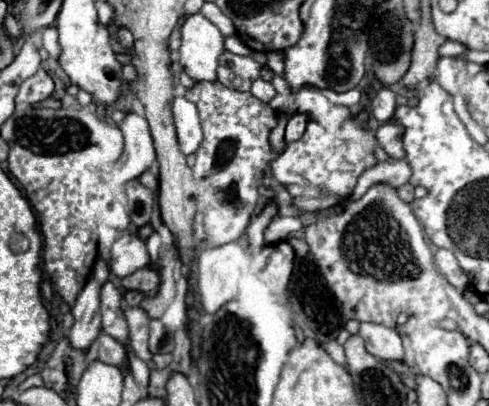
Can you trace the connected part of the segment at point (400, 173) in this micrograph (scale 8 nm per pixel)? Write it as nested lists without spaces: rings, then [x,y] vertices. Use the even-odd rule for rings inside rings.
[[[404,160],[378,162],[374,168],[366,170],[360,176],[360,180],[352,192],[352,200],[358,200],[368,188],[372,188],[376,184],[388,184],[392,188],[400,188],[410,180],[410,174],[412,174],[412,170]]]

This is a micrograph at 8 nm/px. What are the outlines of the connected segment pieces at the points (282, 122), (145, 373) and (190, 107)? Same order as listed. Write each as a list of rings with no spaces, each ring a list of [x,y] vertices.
[[[282,112],[280,116],[278,116],[278,124],[276,124],[276,128],[272,128],[272,132],[270,132],[270,148],[272,148],[272,154],[282,154],[284,152],[284,148],[286,148],[286,142],[284,142],[284,130],[286,130],[286,124],[288,124],[288,114],[286,112]]]
[[[126,346],[126,352],[128,352],[128,356],[130,356],[130,368],[132,368],[134,380],[136,380],[140,386],[148,388],[148,384],[150,384],[150,370],[148,370],[146,362],[140,360],[140,358],[136,358],[136,356],[132,354],[132,350],[130,350],[130,346]]]
[[[176,96],[172,110],[174,110],[174,126],[178,132],[180,150],[186,156],[194,154],[202,142],[202,128],[200,128],[200,118],[198,118],[196,106],[192,102],[188,102],[184,96]]]

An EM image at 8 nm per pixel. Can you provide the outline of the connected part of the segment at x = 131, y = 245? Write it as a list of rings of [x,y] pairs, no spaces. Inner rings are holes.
[[[124,234],[120,236],[110,252],[110,272],[124,278],[144,266],[148,266],[150,258],[148,258],[148,250],[146,250],[146,242],[140,240],[134,234]]]

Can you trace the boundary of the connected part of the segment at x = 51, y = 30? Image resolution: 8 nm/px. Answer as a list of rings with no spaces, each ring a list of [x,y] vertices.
[[[54,26],[44,28],[44,32],[42,32],[42,42],[44,42],[44,48],[48,50],[48,54],[50,54],[52,58],[58,58],[60,46],[58,46],[58,34],[56,34],[56,28],[54,28]]]

